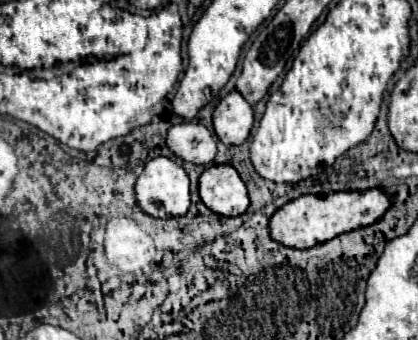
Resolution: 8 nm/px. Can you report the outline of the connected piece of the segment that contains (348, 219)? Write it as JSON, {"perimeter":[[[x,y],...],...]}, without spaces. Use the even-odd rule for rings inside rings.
{"perimeter":[[[378,189],[370,191],[340,191],[340,193],[330,193],[324,197],[318,195],[302,195],[294,201],[288,201],[284,207],[280,207],[272,217],[270,217],[270,237],[292,249],[310,249],[314,245],[326,243],[334,239],[340,233],[364,227],[374,223],[384,215],[384,211],[390,205],[390,197]]]}

